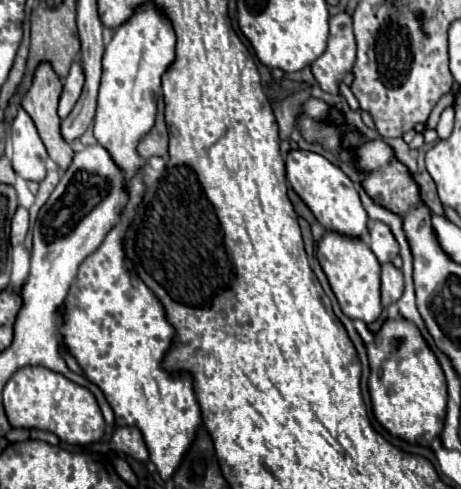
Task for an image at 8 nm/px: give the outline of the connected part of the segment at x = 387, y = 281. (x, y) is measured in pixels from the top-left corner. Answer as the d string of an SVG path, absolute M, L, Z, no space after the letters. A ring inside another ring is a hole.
M383 263L381 273L381 301L387 309L389 305L397 303L403 295L403 271L397 269L393 263Z

